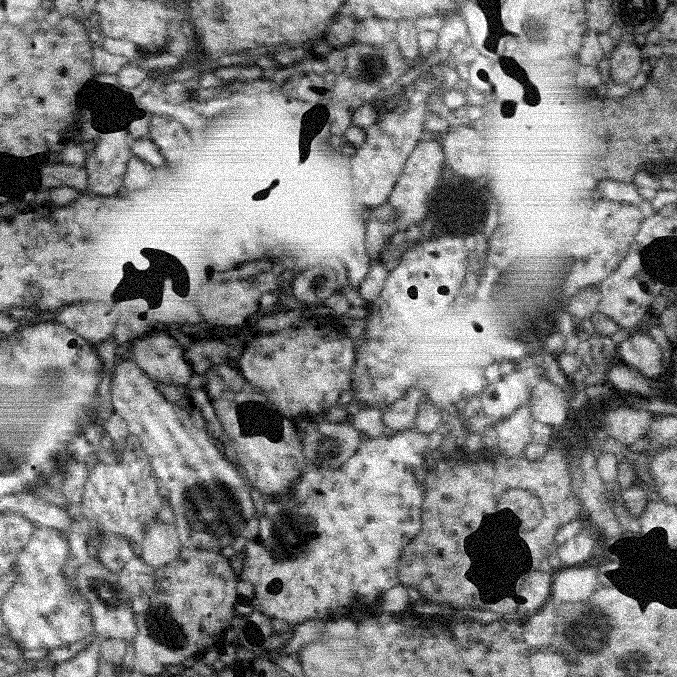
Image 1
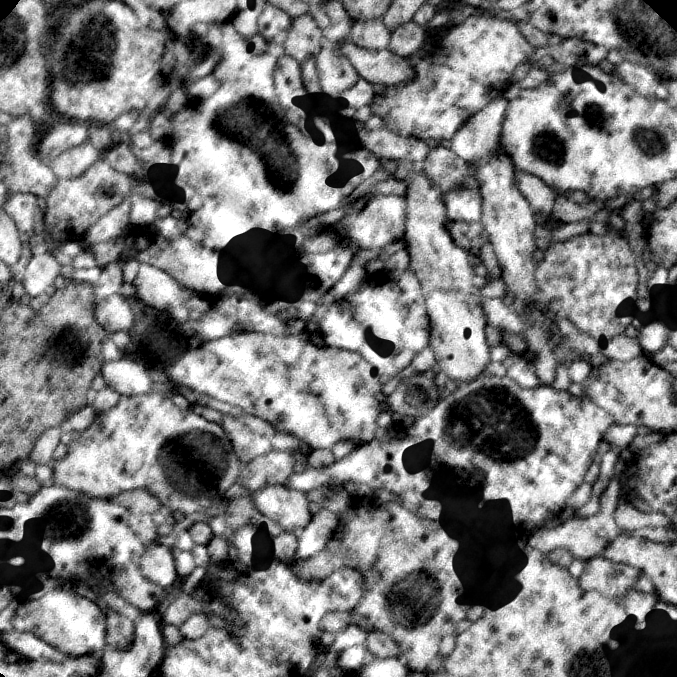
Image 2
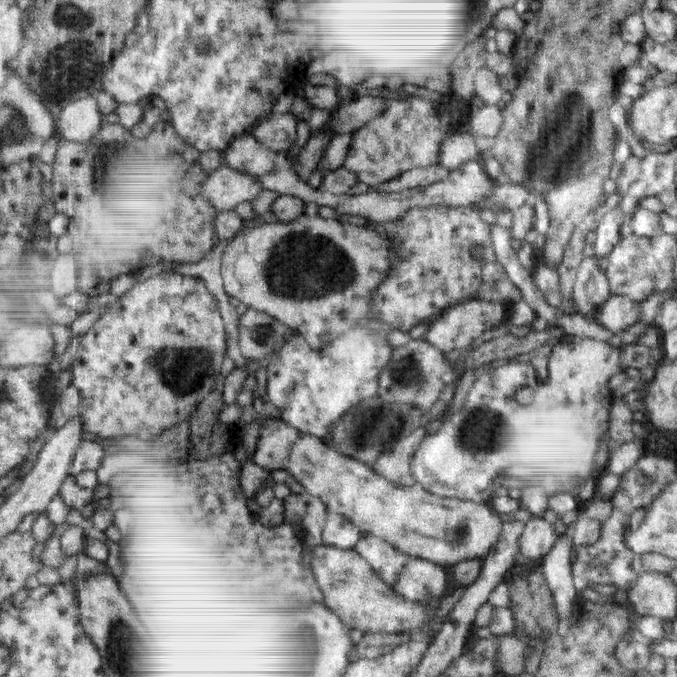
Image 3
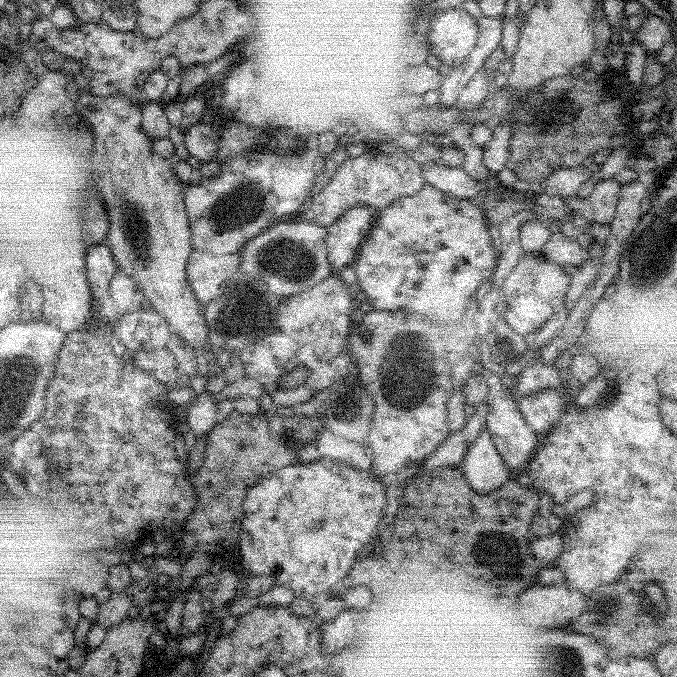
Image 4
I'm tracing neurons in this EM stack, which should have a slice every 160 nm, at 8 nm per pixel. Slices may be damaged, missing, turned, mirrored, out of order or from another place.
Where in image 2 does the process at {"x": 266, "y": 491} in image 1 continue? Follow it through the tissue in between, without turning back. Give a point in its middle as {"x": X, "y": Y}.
{"x": 443, "y": 268}

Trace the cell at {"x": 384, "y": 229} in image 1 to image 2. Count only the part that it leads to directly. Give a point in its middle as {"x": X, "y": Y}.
{"x": 155, "y": 286}

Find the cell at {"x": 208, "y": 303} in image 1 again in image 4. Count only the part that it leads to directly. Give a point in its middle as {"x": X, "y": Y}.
{"x": 206, "y": 274}

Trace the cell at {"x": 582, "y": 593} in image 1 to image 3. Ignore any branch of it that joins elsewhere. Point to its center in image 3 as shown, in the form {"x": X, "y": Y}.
{"x": 78, "y": 121}

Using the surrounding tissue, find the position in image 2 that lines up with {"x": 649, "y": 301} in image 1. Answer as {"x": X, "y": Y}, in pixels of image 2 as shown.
{"x": 108, "y": 551}

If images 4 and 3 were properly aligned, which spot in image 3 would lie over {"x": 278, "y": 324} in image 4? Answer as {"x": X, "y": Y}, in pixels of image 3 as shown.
{"x": 352, "y": 398}

